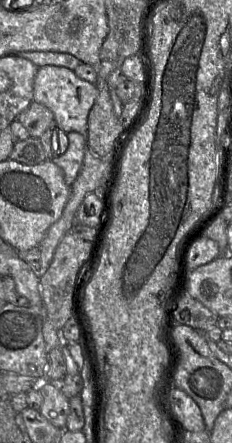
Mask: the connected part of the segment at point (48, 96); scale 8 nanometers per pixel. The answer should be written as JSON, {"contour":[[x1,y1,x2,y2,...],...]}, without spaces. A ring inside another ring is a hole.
{"contour":[[46,65,39,67,33,82,33,101,46,106,54,116,57,125,66,133,75,131,87,138,88,115,98,95,95,84,79,78,73,70,66,67]]}

